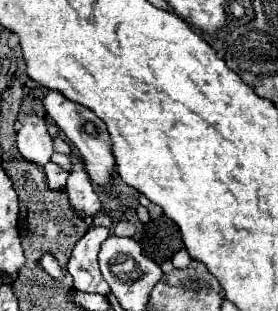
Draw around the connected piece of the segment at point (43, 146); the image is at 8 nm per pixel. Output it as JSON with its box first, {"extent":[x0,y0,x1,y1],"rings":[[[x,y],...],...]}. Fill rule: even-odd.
{"extent":[16,116,54,164],"rings":[[[26,116],[22,122],[22,128],[18,130],[16,136],[16,144],[20,154],[34,162],[34,164],[48,164],[50,156],[54,154],[54,146],[52,146],[52,138],[48,134],[46,122],[38,116]]]}

